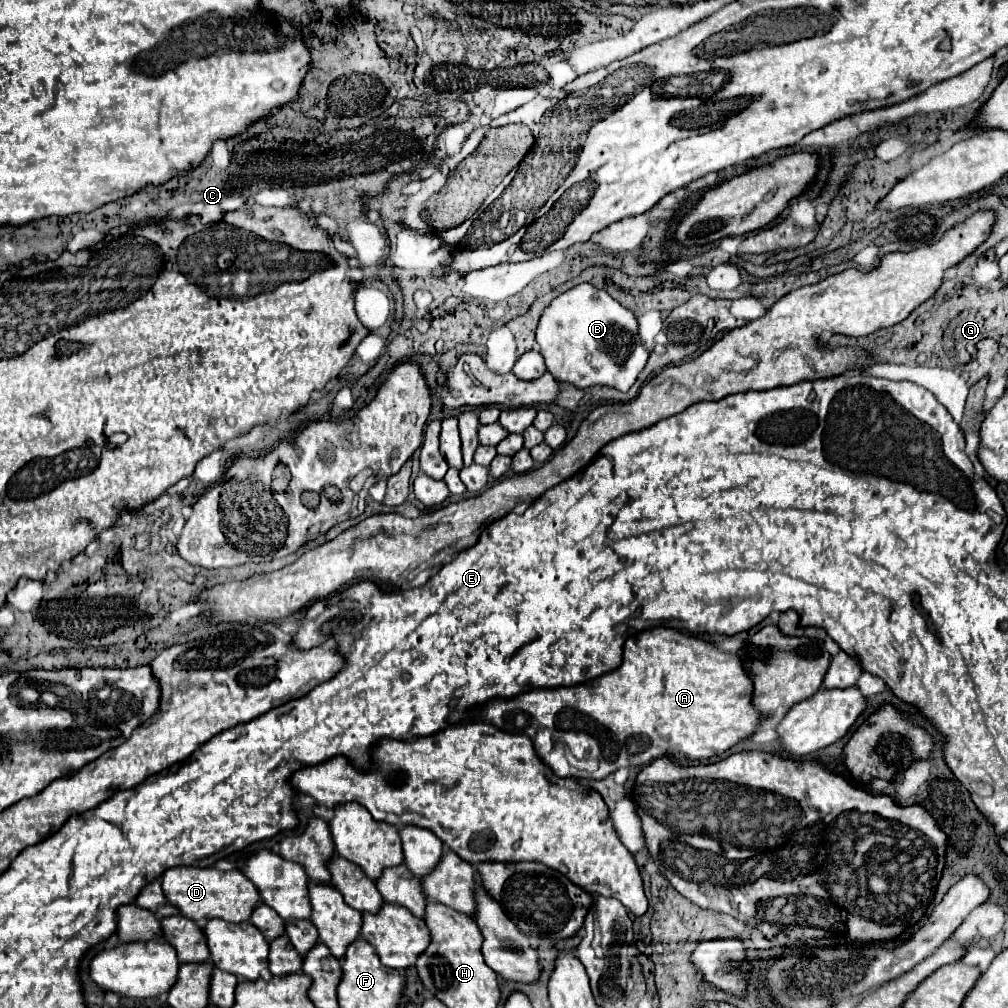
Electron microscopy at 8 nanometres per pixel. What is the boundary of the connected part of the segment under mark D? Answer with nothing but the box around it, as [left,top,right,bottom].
[162,866,262,922]

